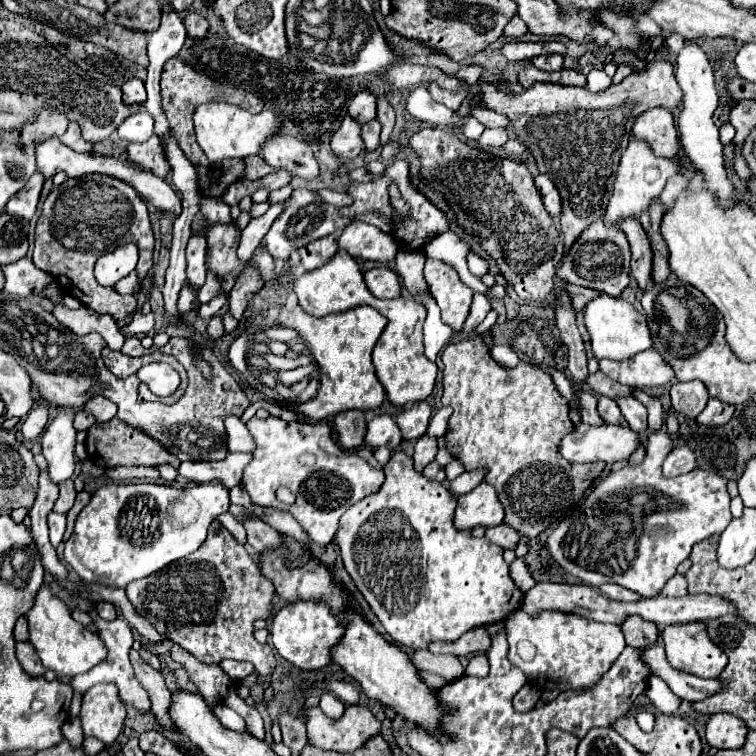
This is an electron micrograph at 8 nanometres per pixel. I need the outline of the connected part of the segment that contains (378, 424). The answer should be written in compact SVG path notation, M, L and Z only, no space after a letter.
M377 415L367 423L367 433L365 433L365 445L375 449L375 447L389 447L395 449L401 443L399 427L389 415Z

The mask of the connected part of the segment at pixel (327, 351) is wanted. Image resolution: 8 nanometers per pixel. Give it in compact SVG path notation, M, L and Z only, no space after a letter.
M359 305L345 313L327 315L323 319L315 319L305 311L301 311L299 307L291 313L283 311L278 324L295 329L299 333L299 337L305 341L319 367L317 395L305 403L295 403L291 409L295 409L295 413L301 413L309 421L323 421L347 409L359 409L359 411L377 409L385 399L385 389L375 375L371 351L385 323L387 323L385 317L369 305Z

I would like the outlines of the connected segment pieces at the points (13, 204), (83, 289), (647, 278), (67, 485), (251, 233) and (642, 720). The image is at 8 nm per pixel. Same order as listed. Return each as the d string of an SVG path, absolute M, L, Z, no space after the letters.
M37 171L29 179L29 183L17 195L13 195L13 199L7 203L5 211L9 215L17 215L21 219L31 219L35 215L35 209L37 209L41 187L43 187L43 175Z
M101 173L71 177L59 185L57 195L57 215L41 215L37 221L33 249L35 267L47 271L59 283L59 287L65 289L65 293L77 297L83 305L95 309L97 313L109 313L115 321L129 317L137 309L137 295L121 295L115 287L99 285L93 269L99 253L113 249L113 241L137 243L139 263L135 271L139 285L143 283L153 267L155 245L145 203L129 183Z
M623 219L619 223L631 245L631 275L637 279L639 289L647 289L653 283L653 251L647 233L637 219Z
M71 479L63 481L63 483L59 485L59 491L61 491L61 493L59 493L59 499L57 499L53 511L57 511L57 513L67 513L67 511L73 507L73 501L75 501L75 495L77 495L77 491L75 491L75 487L73 487L73 481L71 481Z
M275 203L275 205L271 205L265 215L261 215L261 217L257 217L257 219L251 219L251 223L243 229L243 233L241 233L241 245L239 245L239 249L237 249L237 255L239 255L241 261L251 259L255 247L261 243L263 235L267 233L267 227L271 227L271 223L275 221L275 217L283 211L283 205L285 205L285 203Z
M641 711L641 713L637 713L637 725L641 727L641 731L645 731L645 733L649 733L651 729L653 729L653 725L655 725L655 717L653 717L653 713L649 713L649 711Z

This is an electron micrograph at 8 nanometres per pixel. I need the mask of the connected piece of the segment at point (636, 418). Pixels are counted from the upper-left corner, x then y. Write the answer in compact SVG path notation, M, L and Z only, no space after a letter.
M633 395L623 397L623 399L615 399L621 407L623 417L627 419L629 427L637 433L645 433L647 431L647 409L643 403L639 403Z

